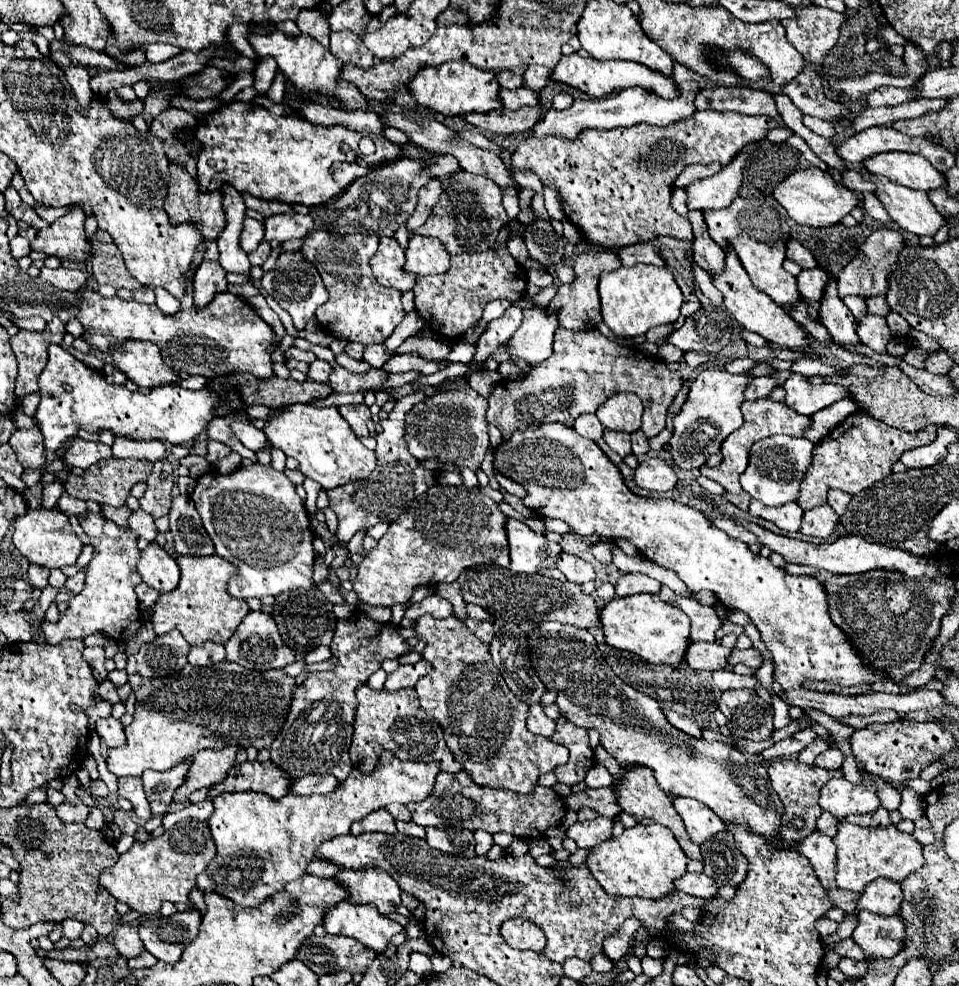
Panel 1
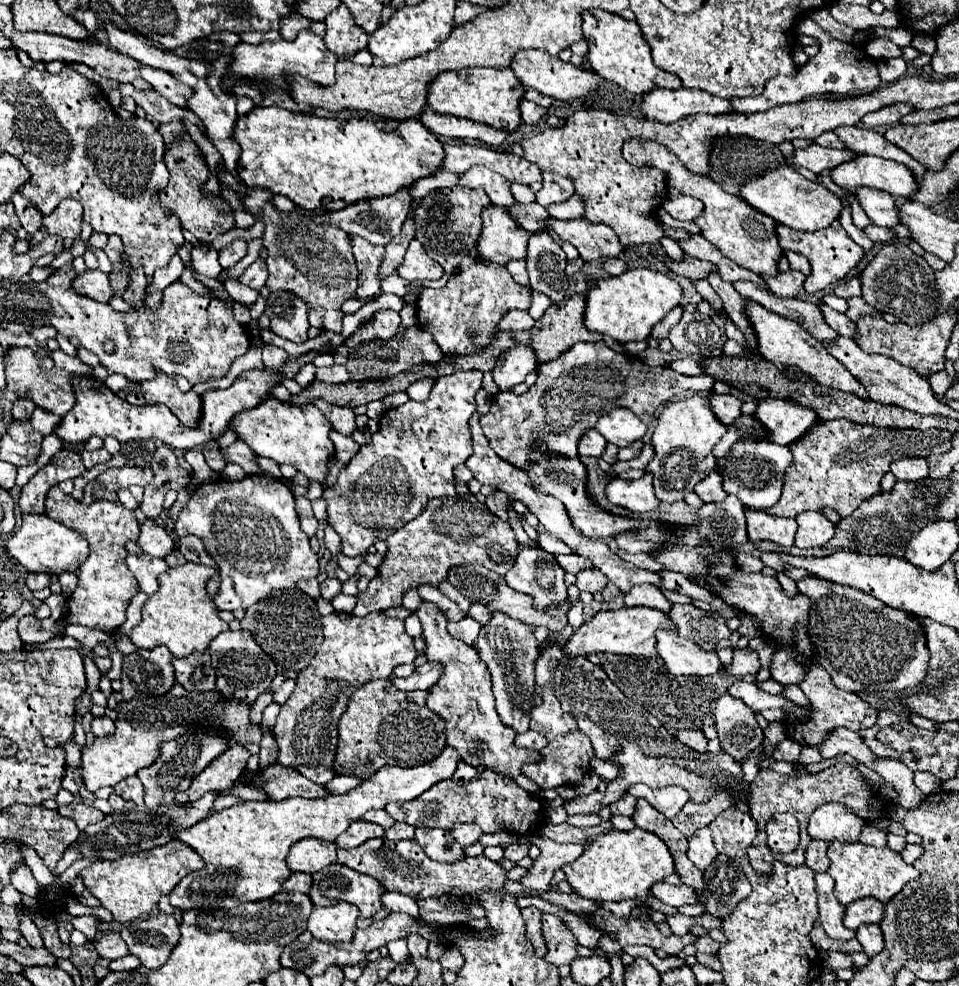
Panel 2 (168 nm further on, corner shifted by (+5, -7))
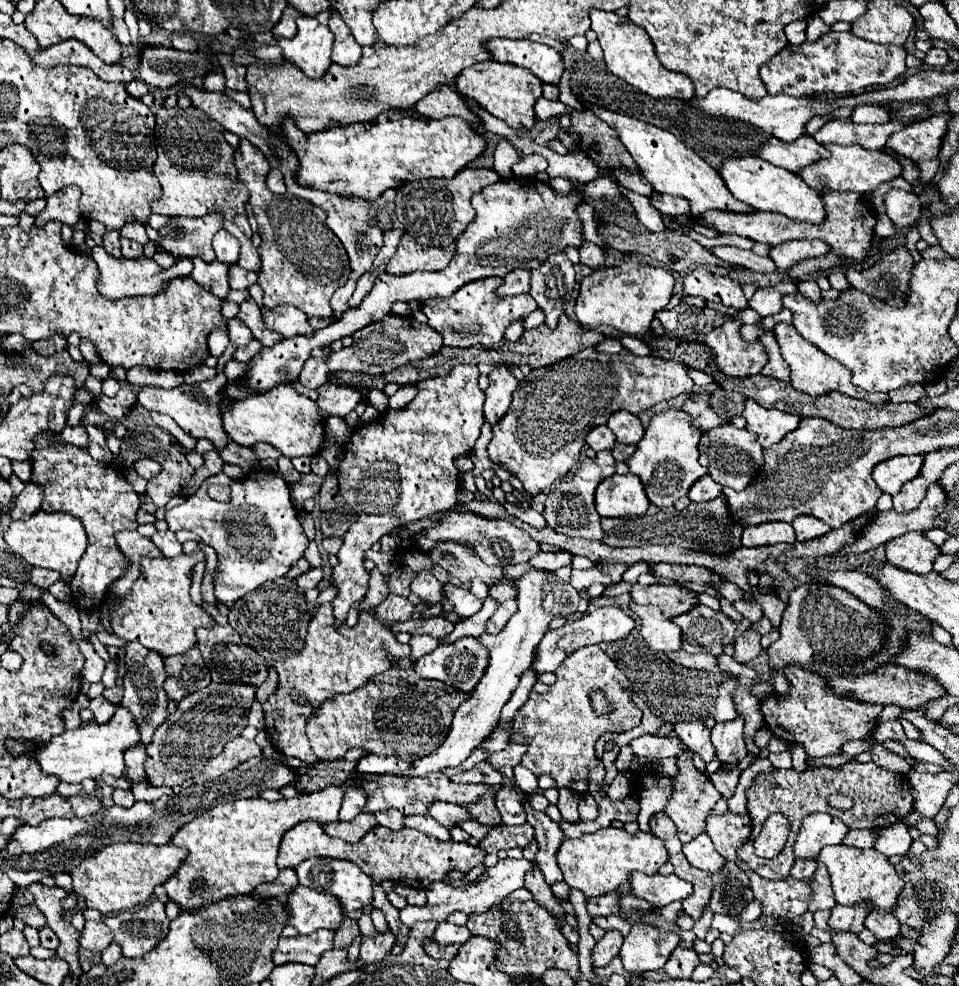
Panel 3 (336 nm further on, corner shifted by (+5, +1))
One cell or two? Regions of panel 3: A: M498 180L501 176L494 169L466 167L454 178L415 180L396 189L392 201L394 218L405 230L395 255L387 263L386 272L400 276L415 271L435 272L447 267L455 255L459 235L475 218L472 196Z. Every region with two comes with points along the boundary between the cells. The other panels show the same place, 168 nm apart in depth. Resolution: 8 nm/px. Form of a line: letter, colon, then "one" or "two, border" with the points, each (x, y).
A: two, border (404, 232), (406, 231), (420, 244), (446, 246), (455, 243)

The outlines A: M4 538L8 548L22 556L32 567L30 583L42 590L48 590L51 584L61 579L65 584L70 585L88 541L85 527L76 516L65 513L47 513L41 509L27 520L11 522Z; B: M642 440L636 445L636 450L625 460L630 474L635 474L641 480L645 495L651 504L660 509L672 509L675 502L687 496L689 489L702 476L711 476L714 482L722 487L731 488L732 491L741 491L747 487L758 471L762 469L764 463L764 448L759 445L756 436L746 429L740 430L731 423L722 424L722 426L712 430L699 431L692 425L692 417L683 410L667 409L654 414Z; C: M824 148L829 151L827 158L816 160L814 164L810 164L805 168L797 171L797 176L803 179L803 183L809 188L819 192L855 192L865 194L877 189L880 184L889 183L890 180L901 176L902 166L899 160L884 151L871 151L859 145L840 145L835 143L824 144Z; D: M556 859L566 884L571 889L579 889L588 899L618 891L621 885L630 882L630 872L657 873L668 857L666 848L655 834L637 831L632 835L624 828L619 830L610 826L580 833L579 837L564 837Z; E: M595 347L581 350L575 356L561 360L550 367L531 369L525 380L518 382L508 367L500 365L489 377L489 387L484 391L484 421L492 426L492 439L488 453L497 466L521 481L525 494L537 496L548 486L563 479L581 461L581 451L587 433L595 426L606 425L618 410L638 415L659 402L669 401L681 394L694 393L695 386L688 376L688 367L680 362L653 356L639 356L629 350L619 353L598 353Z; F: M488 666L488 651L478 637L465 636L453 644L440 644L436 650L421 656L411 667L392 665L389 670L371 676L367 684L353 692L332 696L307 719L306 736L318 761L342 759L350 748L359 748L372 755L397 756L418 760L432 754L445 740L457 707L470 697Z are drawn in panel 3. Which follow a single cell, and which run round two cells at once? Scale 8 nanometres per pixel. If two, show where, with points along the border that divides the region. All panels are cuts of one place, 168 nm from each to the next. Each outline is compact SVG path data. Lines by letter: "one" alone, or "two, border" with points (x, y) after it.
A: two, border (32, 567), (39, 566), (54, 569), (62, 578)
B: two, border (704, 431), (698, 440), (697, 459), (706, 468), (708, 474)
C: one
D: one
E: two, border (519, 382), (511, 394), (511, 401), (507, 411), (494, 427)
F: two, border (413, 665), (412, 669), (422, 677), (438, 679), (469, 694)

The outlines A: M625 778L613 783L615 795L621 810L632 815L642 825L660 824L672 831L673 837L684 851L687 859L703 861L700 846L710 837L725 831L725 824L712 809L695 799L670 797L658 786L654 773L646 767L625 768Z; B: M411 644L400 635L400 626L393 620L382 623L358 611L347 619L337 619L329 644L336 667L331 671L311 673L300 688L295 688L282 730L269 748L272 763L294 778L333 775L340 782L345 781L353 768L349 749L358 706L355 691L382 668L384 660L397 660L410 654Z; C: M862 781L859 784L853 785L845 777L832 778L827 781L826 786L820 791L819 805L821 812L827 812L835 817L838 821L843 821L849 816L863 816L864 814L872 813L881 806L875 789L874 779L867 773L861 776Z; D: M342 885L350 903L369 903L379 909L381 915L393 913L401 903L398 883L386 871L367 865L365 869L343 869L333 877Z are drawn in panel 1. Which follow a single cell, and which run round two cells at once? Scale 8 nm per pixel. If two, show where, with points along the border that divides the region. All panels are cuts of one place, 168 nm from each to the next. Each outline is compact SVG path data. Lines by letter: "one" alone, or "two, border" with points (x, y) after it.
A: two, border (672, 797), (673, 807), (683, 823), (688, 838), (699, 846)
B: one
C: one
D: one

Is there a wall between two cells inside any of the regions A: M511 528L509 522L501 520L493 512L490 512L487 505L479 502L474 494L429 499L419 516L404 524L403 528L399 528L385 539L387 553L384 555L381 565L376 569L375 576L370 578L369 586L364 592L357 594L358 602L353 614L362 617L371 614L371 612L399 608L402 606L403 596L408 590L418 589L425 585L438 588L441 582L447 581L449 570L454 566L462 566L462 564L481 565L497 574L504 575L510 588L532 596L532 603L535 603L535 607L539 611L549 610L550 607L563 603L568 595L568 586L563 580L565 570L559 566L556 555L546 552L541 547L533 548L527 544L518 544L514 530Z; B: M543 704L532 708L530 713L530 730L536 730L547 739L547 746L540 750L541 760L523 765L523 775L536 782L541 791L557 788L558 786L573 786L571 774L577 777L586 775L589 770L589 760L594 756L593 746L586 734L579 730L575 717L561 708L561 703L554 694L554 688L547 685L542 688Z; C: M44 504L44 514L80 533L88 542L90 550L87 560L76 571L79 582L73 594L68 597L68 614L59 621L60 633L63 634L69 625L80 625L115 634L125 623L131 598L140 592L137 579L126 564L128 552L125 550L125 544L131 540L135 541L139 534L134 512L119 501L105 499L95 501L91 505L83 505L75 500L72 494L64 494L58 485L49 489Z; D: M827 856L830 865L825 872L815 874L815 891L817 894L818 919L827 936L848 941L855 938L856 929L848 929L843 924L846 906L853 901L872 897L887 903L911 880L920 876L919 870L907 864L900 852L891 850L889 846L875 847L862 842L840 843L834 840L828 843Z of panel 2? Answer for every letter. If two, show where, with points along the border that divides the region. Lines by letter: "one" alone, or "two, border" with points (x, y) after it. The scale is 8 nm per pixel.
A: two, border (518, 544), (512, 565), (503, 574)
B: one
C: one
D: two, border (826, 871), (833, 881), (834, 896), (845, 906)

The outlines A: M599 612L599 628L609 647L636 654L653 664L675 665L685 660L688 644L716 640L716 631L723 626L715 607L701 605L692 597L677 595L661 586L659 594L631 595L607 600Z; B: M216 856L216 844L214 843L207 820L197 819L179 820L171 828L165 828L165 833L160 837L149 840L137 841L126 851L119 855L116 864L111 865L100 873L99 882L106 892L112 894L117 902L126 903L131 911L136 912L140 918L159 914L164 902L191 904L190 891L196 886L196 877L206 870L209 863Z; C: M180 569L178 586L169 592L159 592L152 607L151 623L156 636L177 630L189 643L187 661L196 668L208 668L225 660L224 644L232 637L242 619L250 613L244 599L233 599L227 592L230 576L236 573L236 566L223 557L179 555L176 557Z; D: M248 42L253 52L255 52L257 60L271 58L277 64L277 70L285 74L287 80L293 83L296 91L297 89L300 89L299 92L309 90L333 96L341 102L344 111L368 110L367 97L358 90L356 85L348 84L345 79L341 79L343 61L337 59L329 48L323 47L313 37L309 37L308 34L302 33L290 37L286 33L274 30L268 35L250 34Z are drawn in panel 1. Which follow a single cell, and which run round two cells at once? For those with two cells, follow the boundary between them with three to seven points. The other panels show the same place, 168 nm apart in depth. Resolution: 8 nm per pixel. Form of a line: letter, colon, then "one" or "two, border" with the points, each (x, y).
A: two, border (659, 594), (664, 601), (678, 607), (687, 616), (690, 622), (689, 638), (691, 641)
B: one
C: two, border (223, 644), (208, 640), (202, 644), (191, 646)
D: one

